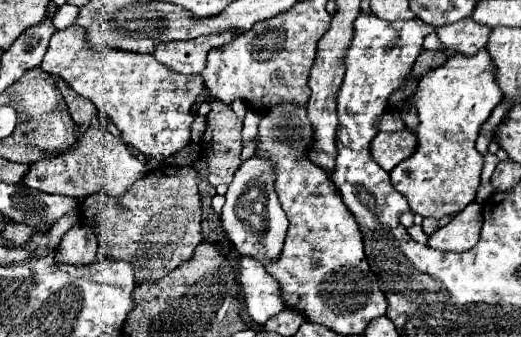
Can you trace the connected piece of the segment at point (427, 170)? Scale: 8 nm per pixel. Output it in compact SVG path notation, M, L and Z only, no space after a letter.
M479 49L471 57L455 53L441 67L419 79L415 93L415 107L421 119L417 129L419 149L391 171L393 187L407 197L413 213L441 219L461 213L475 201L483 169L483 155L475 149L475 141L481 125L501 99L503 91L497 85L495 63L487 49Z

